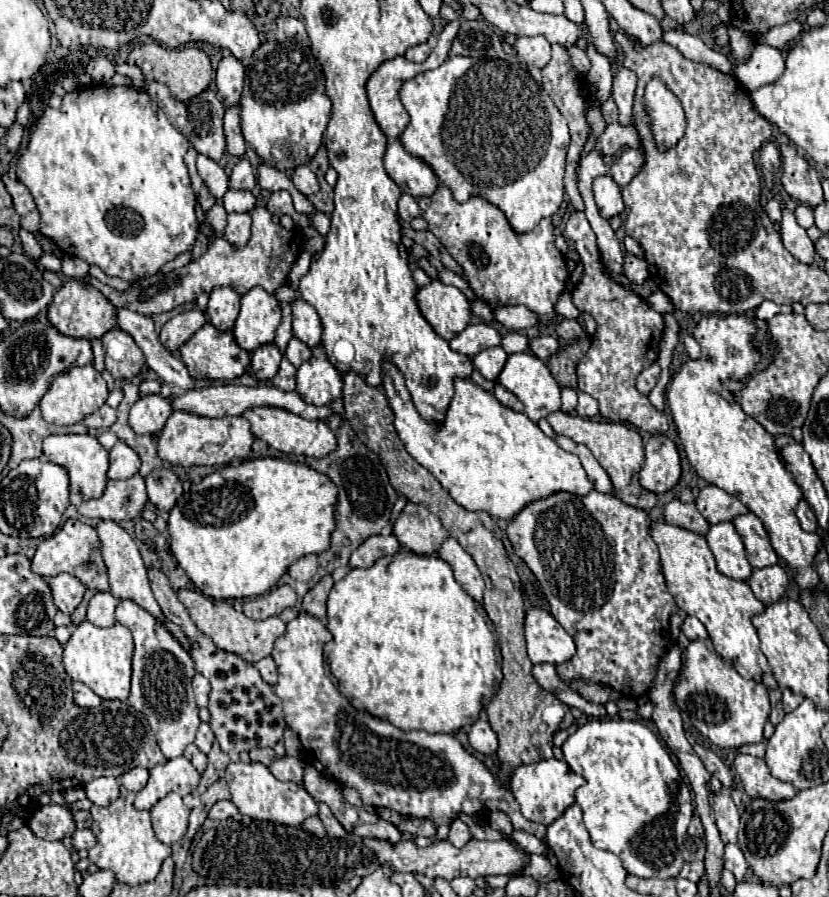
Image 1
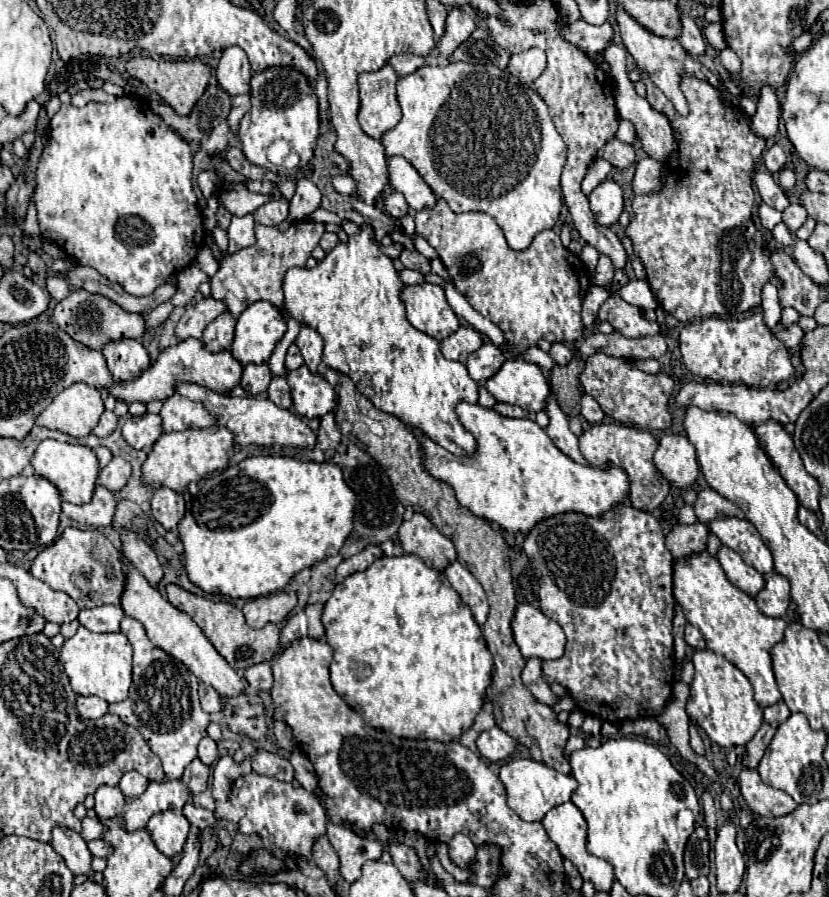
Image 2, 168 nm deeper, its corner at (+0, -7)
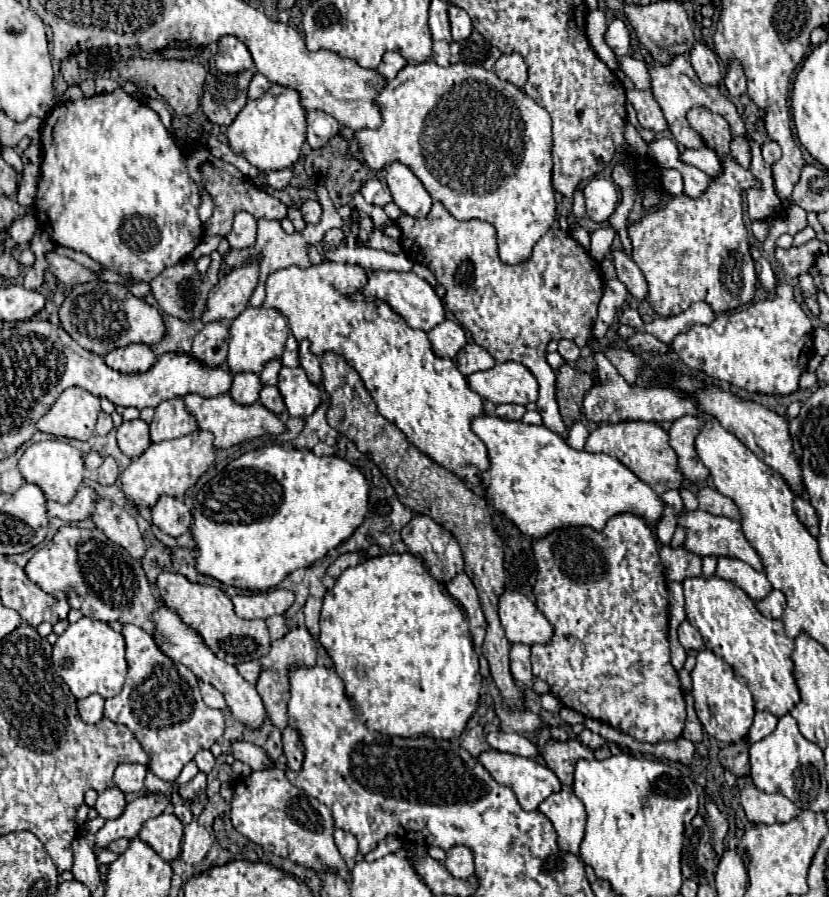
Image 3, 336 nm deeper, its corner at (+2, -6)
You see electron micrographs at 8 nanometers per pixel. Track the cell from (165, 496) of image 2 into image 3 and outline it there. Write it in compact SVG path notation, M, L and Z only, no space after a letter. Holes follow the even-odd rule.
M161 496L159 502L151 508L151 512L153 512L153 524L161 532L165 532L173 538L189 532L191 514L189 514L187 506L183 502L179 502L177 498Z

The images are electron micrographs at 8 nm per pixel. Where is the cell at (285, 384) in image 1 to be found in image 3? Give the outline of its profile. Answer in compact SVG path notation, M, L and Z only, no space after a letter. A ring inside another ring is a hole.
M263 386L261 394L259 394L259 404L263 404L267 410L271 410L275 414L281 414L285 410L285 404L283 404L283 398L281 398L277 386Z

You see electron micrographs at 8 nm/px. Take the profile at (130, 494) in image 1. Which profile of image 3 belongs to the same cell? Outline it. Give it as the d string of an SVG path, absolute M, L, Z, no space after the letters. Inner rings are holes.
M83 486L83 488L79 488L79 492L75 494L75 498L69 504L57 504L57 502L49 500L47 514L61 518L65 522L79 522L79 520L91 518L93 510L95 510L95 500L97 500L97 494L91 488Z

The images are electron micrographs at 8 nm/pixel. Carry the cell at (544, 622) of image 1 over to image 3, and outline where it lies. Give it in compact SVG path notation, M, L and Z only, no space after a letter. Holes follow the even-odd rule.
M505 590L499 598L499 620L511 644L547 644L553 636L553 626L523 594Z

